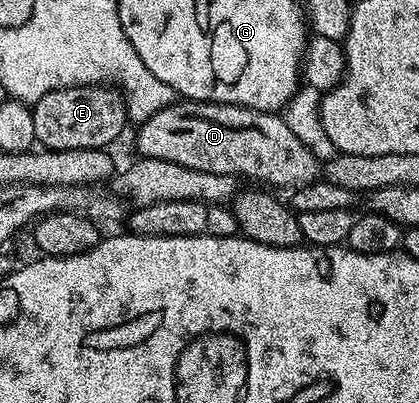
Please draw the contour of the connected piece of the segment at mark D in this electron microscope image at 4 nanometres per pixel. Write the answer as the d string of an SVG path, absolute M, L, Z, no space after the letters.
M179 100L156 111L138 129L138 153L143 157L162 159L168 163L180 163L180 167L192 167L192 171L212 171L212 175L232 175L239 179L251 177L251 182L266 187L279 185L283 191L291 187L303 189L320 177L320 160L296 137L295 132L278 113L265 113L243 105L217 105L211 101Z

